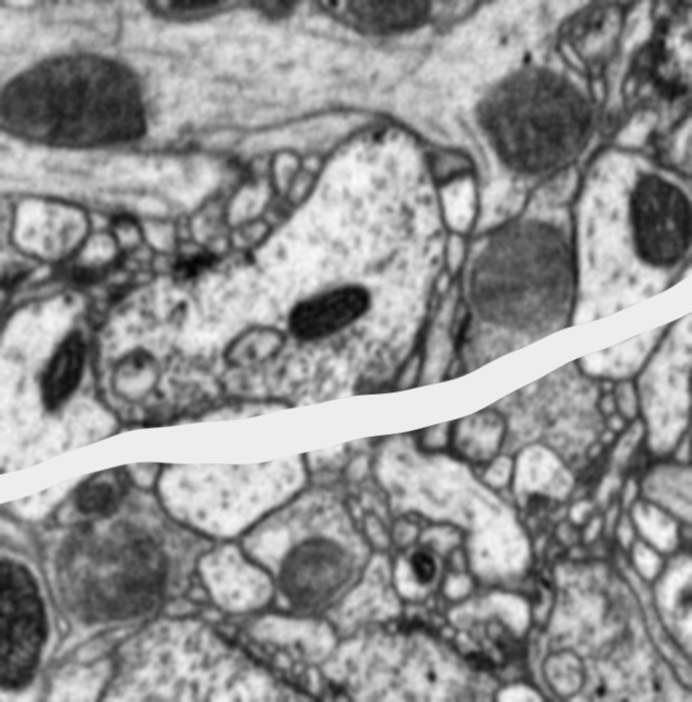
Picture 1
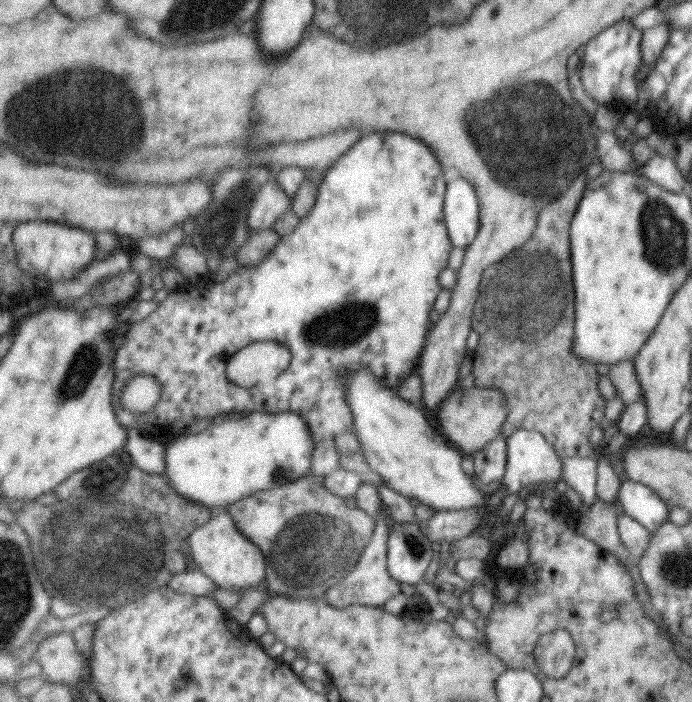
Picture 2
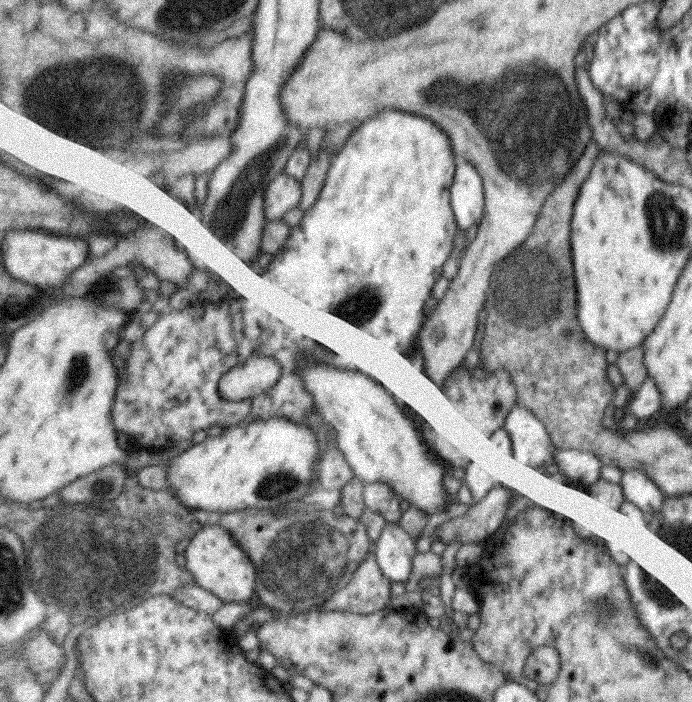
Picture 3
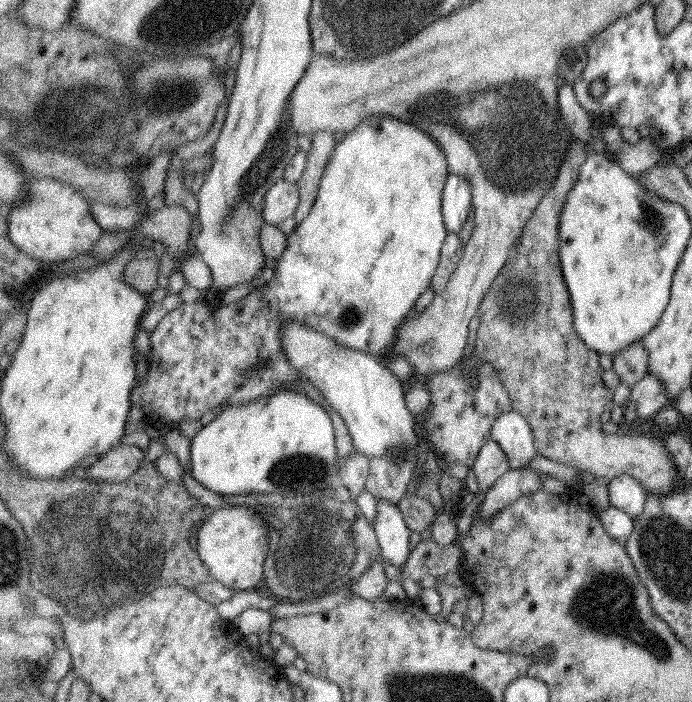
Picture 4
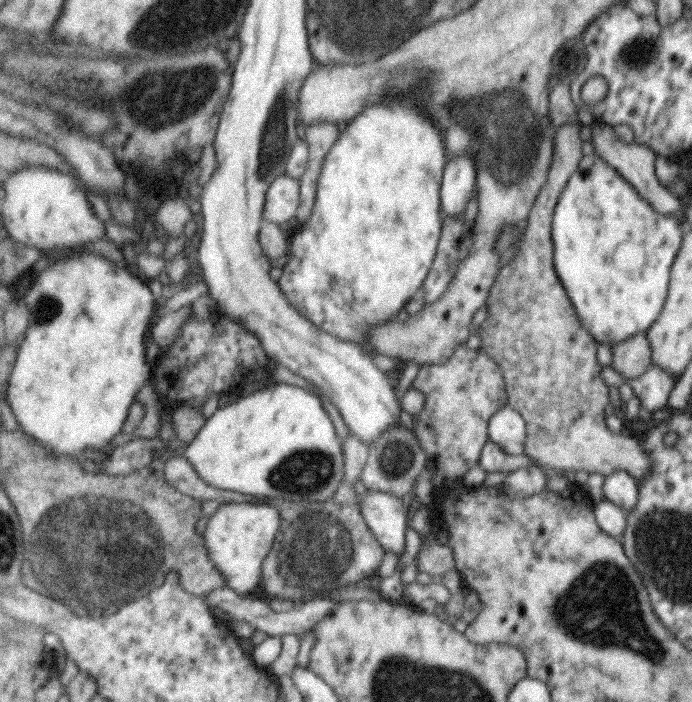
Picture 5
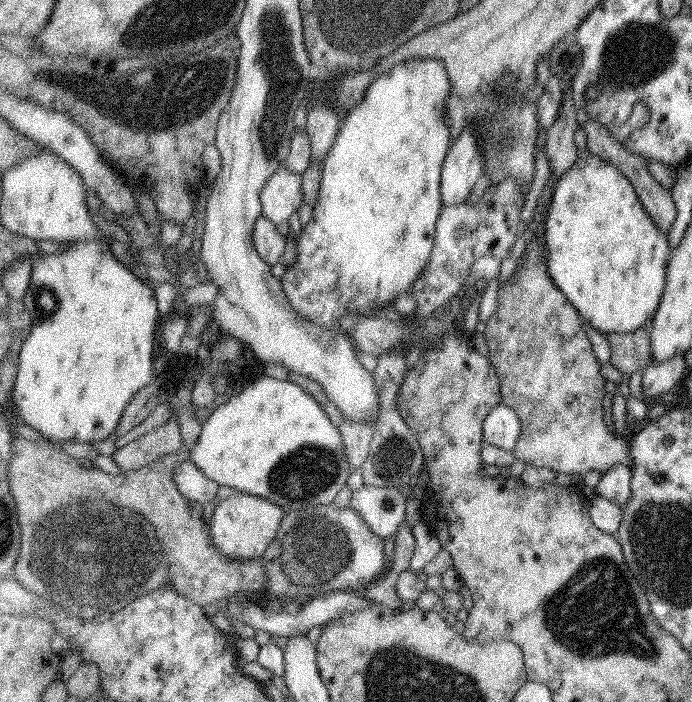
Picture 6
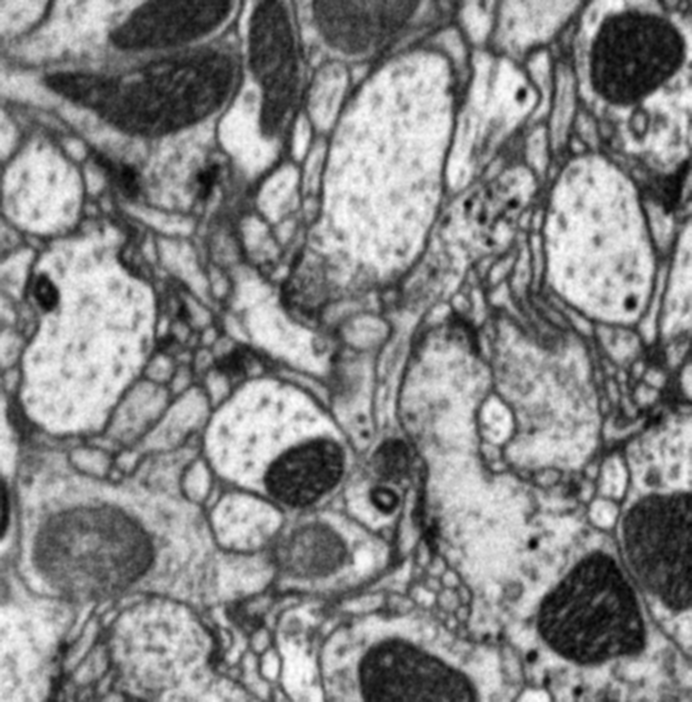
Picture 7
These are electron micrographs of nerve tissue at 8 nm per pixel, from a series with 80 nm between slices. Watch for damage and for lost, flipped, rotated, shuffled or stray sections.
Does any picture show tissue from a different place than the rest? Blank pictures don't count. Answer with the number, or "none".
none

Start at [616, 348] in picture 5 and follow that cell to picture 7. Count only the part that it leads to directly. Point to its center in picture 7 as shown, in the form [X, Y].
[623, 345]

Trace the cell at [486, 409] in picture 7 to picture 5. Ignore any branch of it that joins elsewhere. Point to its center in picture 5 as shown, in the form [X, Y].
[510, 429]

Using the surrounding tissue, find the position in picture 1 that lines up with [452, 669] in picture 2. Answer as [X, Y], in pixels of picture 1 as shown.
[455, 681]

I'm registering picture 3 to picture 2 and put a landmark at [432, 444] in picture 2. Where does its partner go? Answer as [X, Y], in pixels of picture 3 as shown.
[425, 455]

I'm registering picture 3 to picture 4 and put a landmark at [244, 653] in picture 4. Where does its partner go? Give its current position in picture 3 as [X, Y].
[237, 664]

